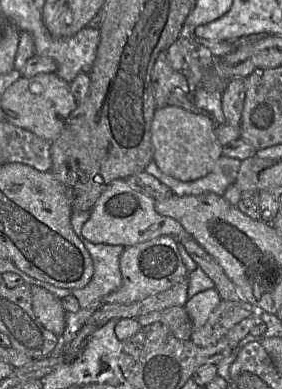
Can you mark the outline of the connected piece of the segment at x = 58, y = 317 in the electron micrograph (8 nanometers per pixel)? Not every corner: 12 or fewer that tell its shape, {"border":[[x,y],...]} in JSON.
{"border":[[31,285],[32,308],[45,329],[62,336],[66,311],[61,300]]}

